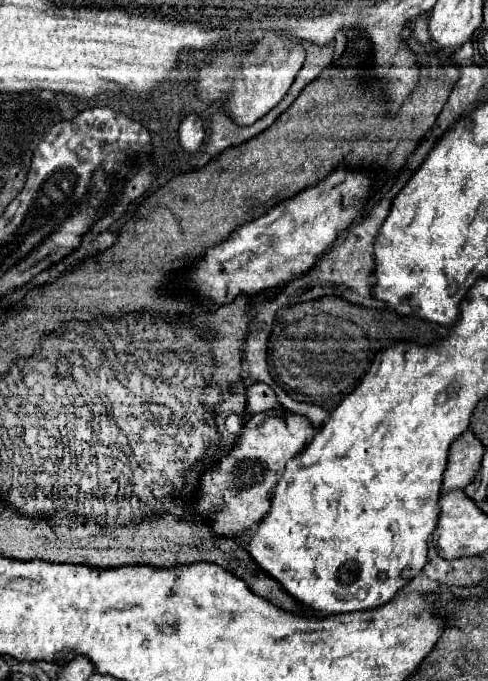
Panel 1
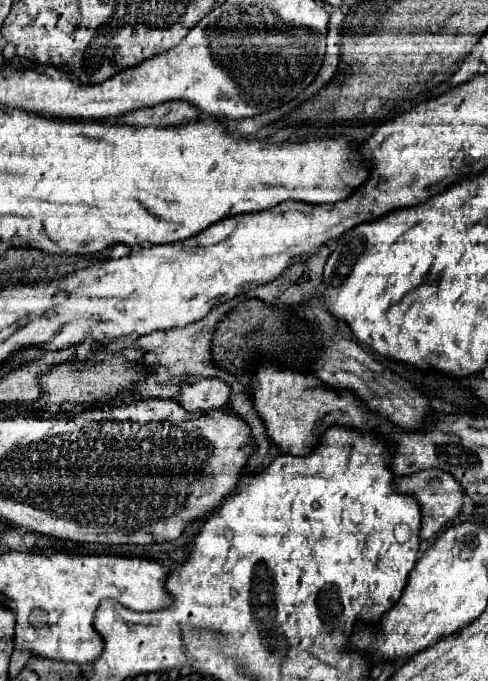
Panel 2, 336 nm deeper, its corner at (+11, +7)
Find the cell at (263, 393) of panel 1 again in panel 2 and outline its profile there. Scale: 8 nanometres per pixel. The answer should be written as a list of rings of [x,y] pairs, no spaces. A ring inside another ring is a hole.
[[[190,376],[180,384],[180,394],[176,402],[184,404],[188,412],[226,408],[230,400],[230,386],[218,378],[198,378]]]

